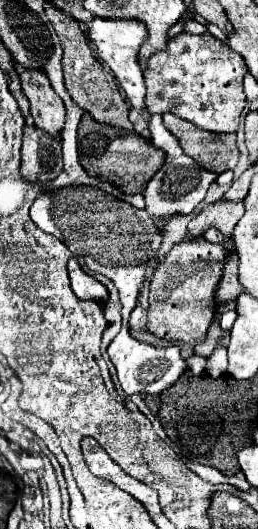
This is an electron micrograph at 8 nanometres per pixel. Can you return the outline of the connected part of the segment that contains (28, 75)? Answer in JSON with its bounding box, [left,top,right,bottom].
[16,61,66,137]

